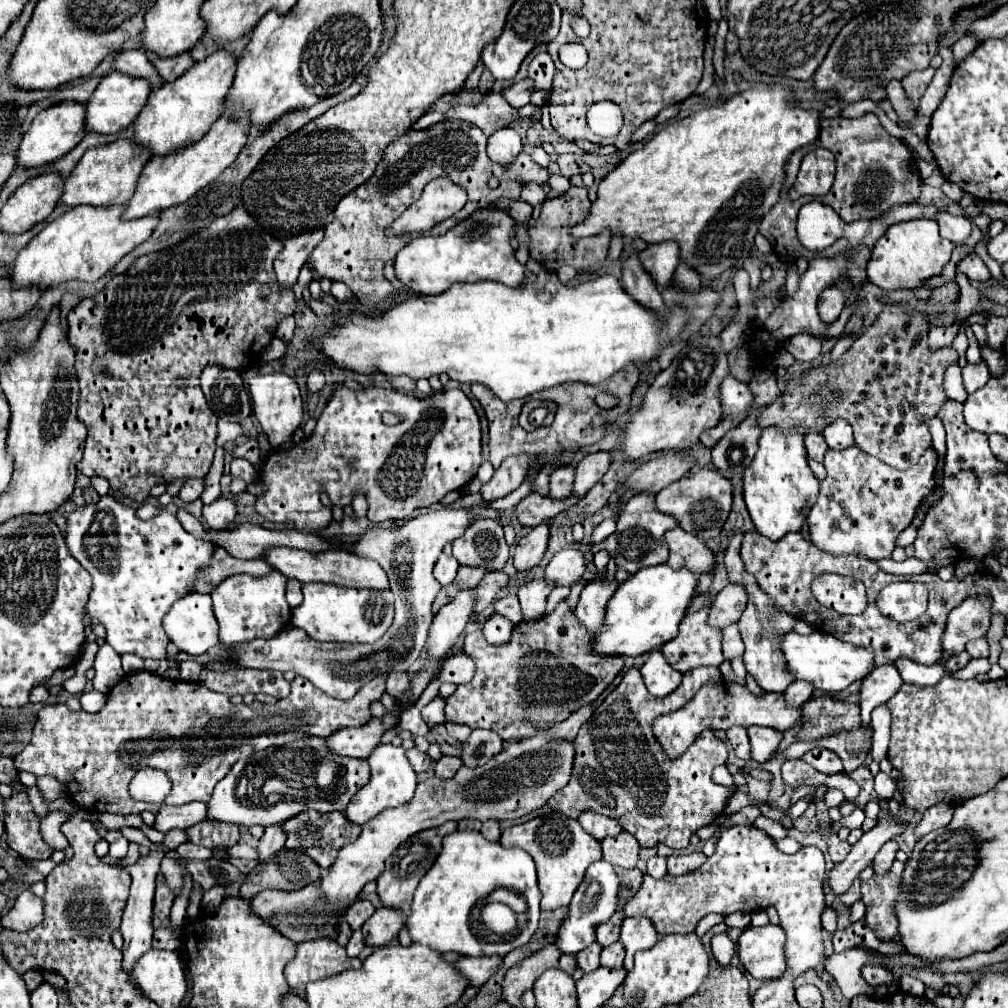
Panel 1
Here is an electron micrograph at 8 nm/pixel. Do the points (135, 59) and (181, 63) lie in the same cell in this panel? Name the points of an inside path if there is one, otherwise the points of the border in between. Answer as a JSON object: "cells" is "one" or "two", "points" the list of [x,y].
{"cells":"two","points":[[147,53],[150,62],[152,62],[152,64],[158,69],[158,72],[162,75],[162,78],[165,80],[165,82]]}

